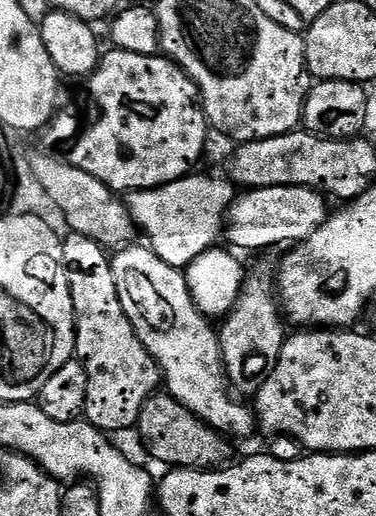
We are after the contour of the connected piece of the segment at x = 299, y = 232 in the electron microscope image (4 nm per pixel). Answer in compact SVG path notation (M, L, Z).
M295 185L264 187L243 192L230 206L228 241L230 237L235 250L270 249L273 245L289 246L291 243L307 241L328 219L326 201L323 194Z

